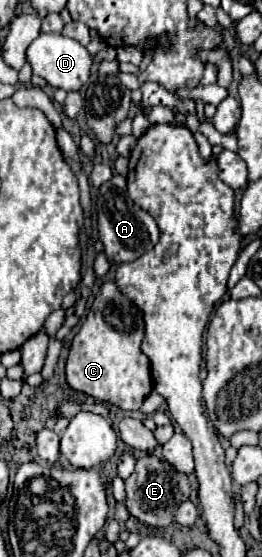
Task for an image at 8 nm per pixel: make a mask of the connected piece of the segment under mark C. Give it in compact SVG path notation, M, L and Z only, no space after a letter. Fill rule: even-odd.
M107 280L99 288L81 330L73 338L65 364L67 384L77 392L109 402L125 412L139 410L141 402L153 390L149 358L141 352L143 336L143 312L117 288L113 280Z

